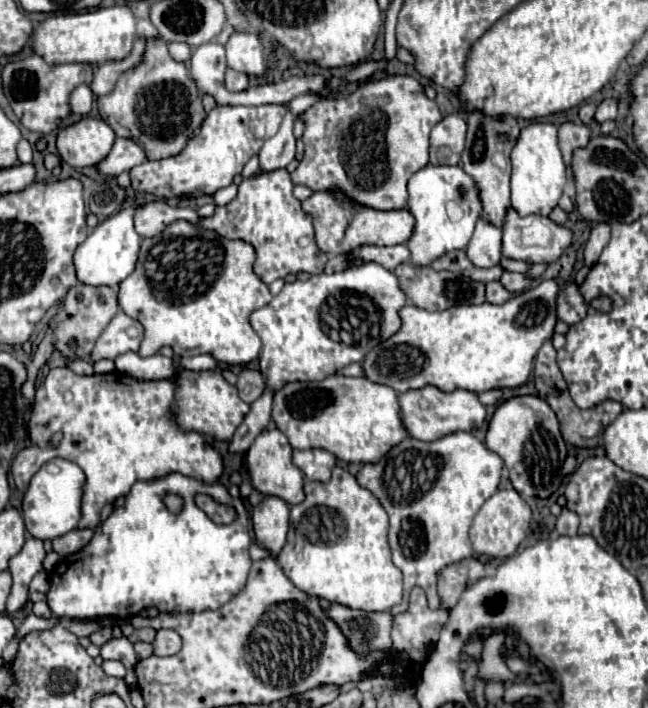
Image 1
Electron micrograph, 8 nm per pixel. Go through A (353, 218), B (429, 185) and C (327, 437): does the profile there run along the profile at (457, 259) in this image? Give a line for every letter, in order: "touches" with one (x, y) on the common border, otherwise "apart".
A: apart
B: touches (445, 254)
C: apart

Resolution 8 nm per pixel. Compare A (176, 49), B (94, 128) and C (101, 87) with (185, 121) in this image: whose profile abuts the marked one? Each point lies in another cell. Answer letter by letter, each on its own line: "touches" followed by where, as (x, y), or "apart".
A: touches (173, 57)
B: touches (109, 126)
C: touches (125, 70)

